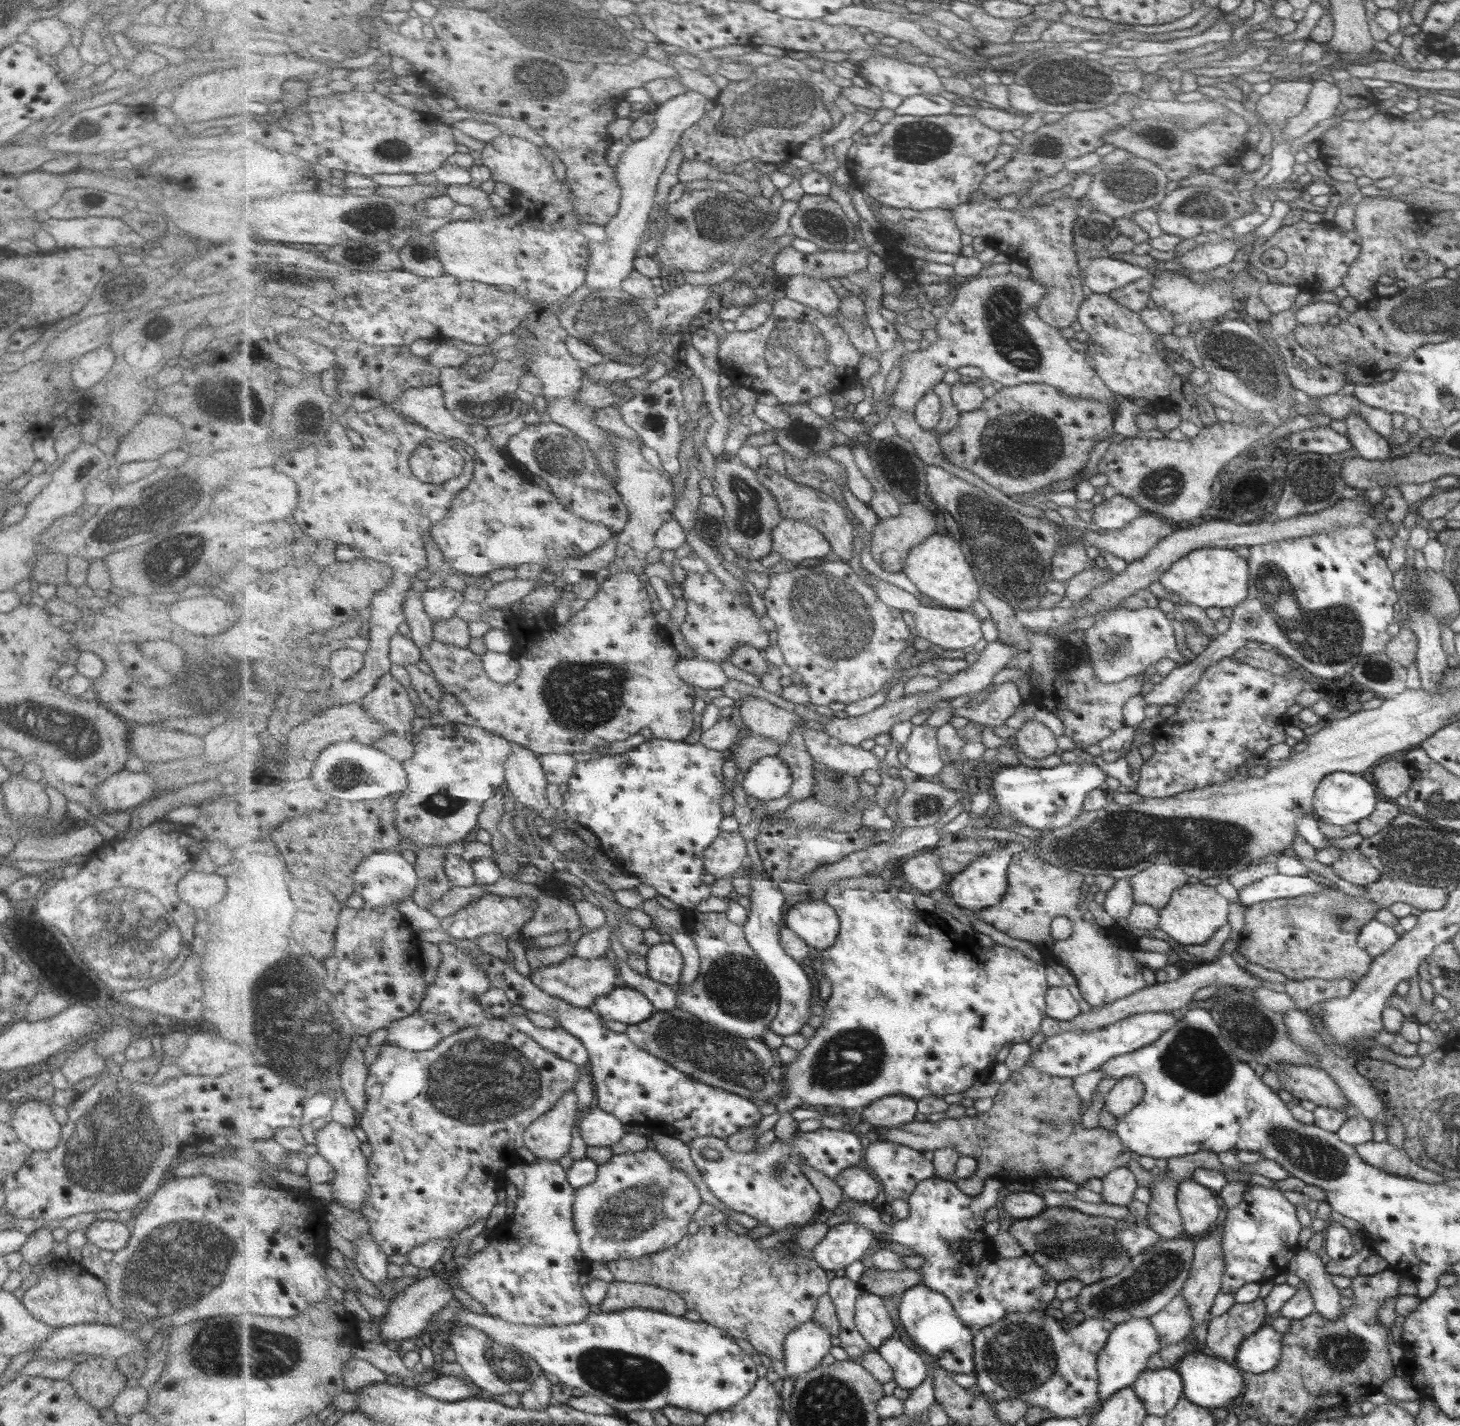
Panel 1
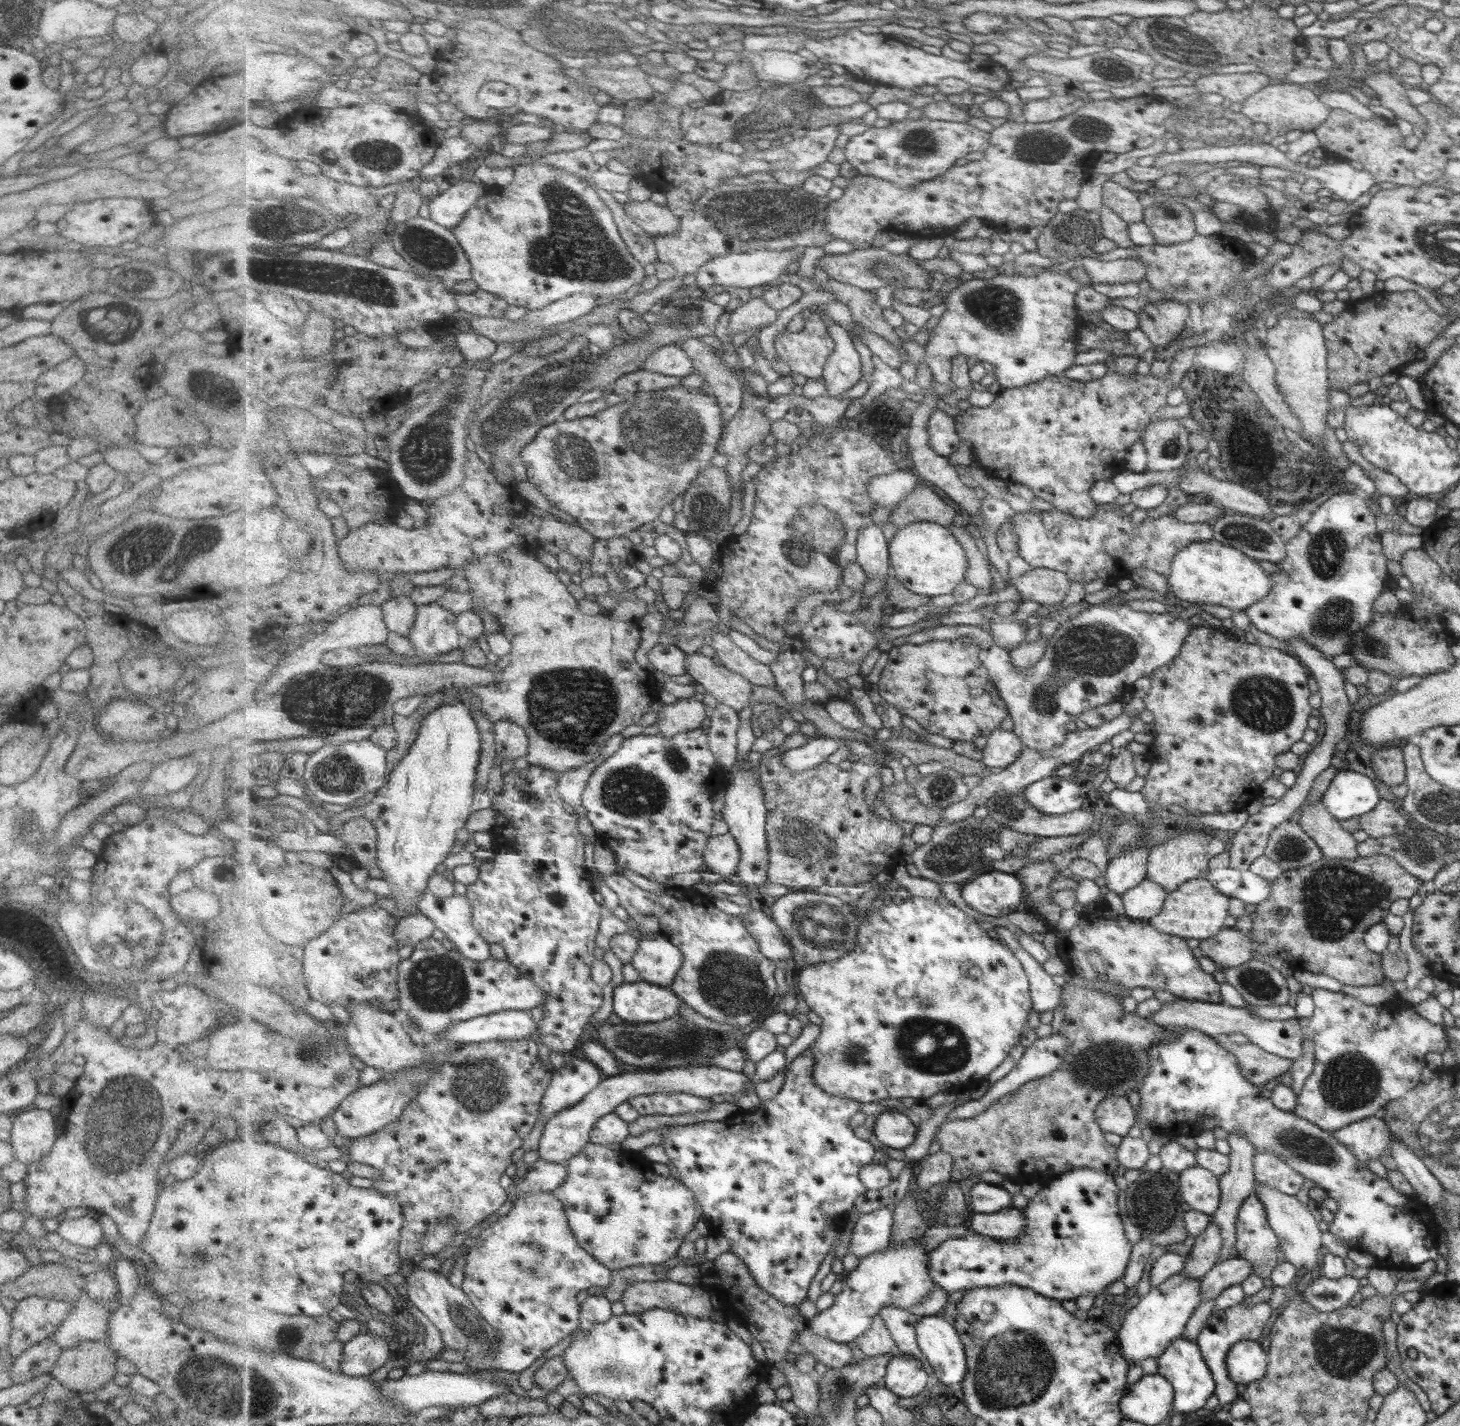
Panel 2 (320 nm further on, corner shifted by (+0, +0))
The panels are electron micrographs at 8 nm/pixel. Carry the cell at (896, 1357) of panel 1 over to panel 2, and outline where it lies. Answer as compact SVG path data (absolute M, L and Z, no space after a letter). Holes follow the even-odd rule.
M898 1350L890 1363L886 1386L898 1396L914 1398L933 1382L933 1373L925 1359Z

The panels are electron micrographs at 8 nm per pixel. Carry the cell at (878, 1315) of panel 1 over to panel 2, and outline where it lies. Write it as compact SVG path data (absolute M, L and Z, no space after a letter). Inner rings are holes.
M881 1316L875 1318L873 1327L856 1342L868 1357L887 1355L900 1350L899 1344L886 1324L885 1318Z

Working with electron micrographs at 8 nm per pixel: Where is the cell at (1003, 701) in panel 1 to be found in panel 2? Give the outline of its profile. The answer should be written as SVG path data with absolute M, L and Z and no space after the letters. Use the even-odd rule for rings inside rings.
M999 728L988 738L982 760L990 768L1008 768L1020 760L1025 750L1026 746L1023 745L1014 729L1006 731Z

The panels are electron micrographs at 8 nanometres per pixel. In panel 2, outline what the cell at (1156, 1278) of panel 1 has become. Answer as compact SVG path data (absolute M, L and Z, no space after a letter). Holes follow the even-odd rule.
M1212 1221L1204 1232L1195 1238L1187 1263L1184 1263L1180 1274L1195 1279L1204 1278L1220 1260L1218 1255L1221 1254L1224 1242L1220 1227Z

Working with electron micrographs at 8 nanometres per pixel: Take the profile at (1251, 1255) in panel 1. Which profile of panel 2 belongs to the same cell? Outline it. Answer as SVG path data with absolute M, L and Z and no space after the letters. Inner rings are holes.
M1252 1194L1246 1197L1241 1204L1239 1213L1237 1214L1237 1242L1236 1253L1237 1257L1244 1258L1250 1266L1252 1266L1252 1273L1260 1278L1269 1278L1273 1269L1285 1262L1285 1256L1281 1250L1279 1238L1273 1231L1268 1219L1268 1213L1265 1210L1264 1203L1256 1195Z

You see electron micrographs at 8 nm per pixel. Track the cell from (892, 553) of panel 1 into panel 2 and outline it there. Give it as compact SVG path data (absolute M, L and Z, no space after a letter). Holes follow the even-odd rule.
M922 481L893 512L890 520L899 531L916 522L936 522L949 528L957 521L957 516L956 508L936 494L932 484Z

